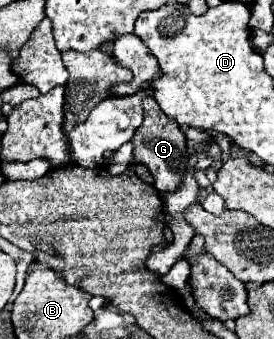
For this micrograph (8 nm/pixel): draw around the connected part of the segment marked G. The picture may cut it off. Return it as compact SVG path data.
M147 96L143 98L143 124L137 128L135 136L133 136L133 160L141 162L149 168L149 172L155 178L155 188L163 194L163 192L171 192L175 190L175 186L179 186L185 168L189 166L189 156L185 150L185 134L181 132L181 128L177 126L175 120L171 120L169 116L163 114L163 110L159 108L159 104L155 102L155 98Z

